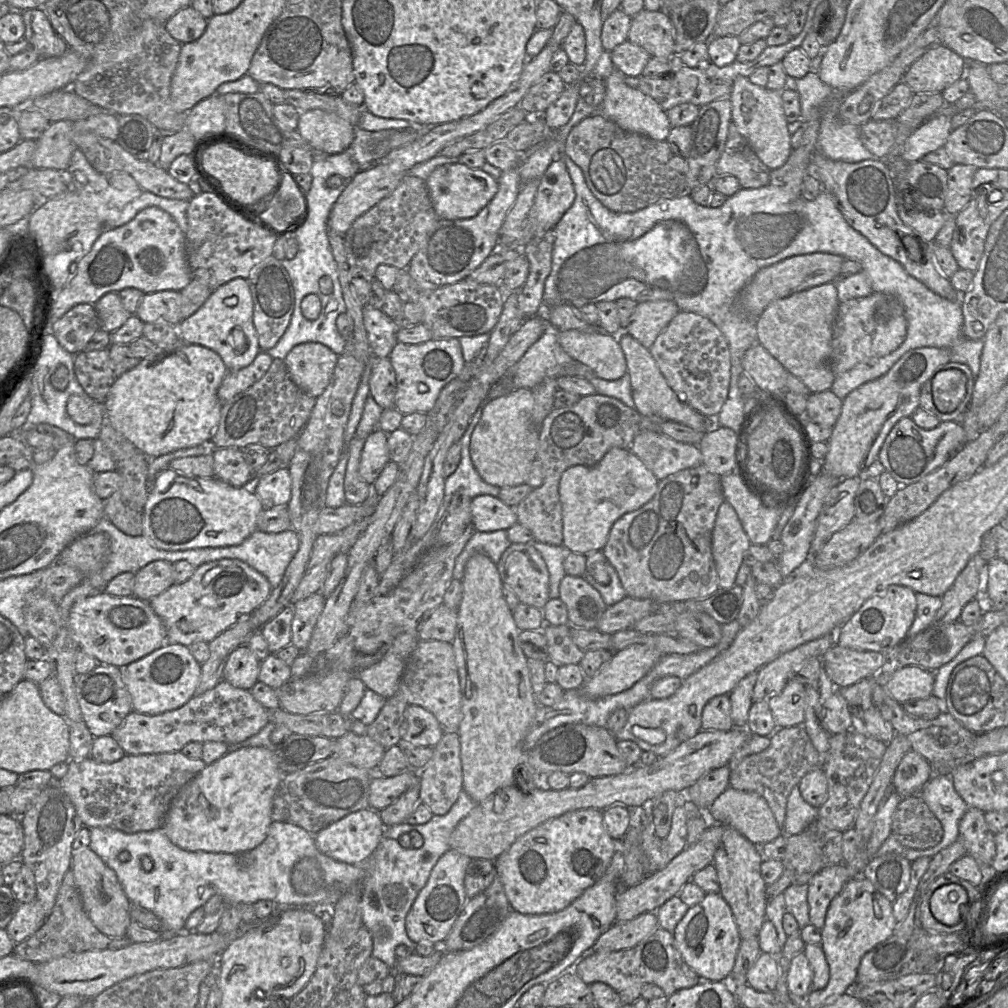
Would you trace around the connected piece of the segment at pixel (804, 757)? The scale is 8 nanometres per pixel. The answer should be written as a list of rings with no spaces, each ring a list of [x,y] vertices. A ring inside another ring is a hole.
[[[804,726],[776,728],[770,736],[770,745],[763,751],[744,757],[739,763],[728,763],[731,768],[729,786],[755,792],[768,803],[777,824],[783,829],[788,797],[792,789],[810,771],[822,767],[822,758],[814,747]]]

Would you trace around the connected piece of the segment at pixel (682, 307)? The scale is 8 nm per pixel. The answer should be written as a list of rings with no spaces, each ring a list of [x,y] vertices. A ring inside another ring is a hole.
[[[578,97],[577,104],[576,104],[577,111],[575,112],[574,116],[571,117],[571,119],[568,121],[568,123],[567,123],[565,126],[563,126],[563,127],[561,127],[561,128],[559,128],[559,129],[557,129],[557,130],[551,131],[551,137],[554,137],[554,138],[556,139],[556,141],[560,142],[560,144],[561,144],[561,151],[559,152],[559,156],[558,156],[558,158],[559,158],[560,160],[562,160],[562,161],[565,163],[565,165],[566,165],[566,167],[567,167],[567,169],[568,169],[569,175],[570,175],[570,177],[571,177],[571,179],[572,179],[572,182],[573,182],[573,186],[574,186],[574,190],[575,190],[576,197],[575,197],[575,200],[574,200],[572,206],[568,209],[568,211],[562,216],[562,218],[560,219],[560,221],[559,221],[559,222],[556,224],[556,226],[553,228],[554,236],[555,236],[555,241],[554,241],[554,247],[553,247],[553,252],[552,252],[551,272],[550,272],[549,276],[547,277],[547,279],[546,279],[546,281],[545,281],[545,285],[544,285],[544,293],[543,293],[543,308],[544,308],[544,309],[549,309],[549,308],[551,308],[551,307],[555,307],[555,306],[562,305],[562,304],[570,304],[570,305],[576,307],[577,309],[581,309],[583,306],[585,306],[585,305],[587,305],[587,304],[596,304],[596,303],[601,302],[601,301],[616,301],[616,300],[618,300],[618,299],[620,299],[620,298],[629,298],[629,299],[632,299],[632,300],[636,301],[637,303],[645,302],[645,301],[669,300],[669,301],[673,301],[673,302],[675,302],[675,303],[677,304],[677,306],[678,306],[678,308],[679,308],[680,311],[684,311],[684,312],[694,312],[694,313],[700,314],[700,315],[703,316],[703,317],[708,318],[709,320],[711,320],[711,321],[716,325],[716,327],[717,327],[717,328],[721,331],[721,333],[724,335],[724,337],[725,337],[725,339],[726,339],[726,341],[727,341],[727,343],[728,343],[729,351],[730,351],[730,363],[731,363],[731,370],[730,370],[730,372],[731,372],[731,374],[730,374],[730,382],[729,382],[729,391],[728,391],[728,396],[727,396],[727,398],[726,398],[726,401],[725,401],[724,405],[722,406],[722,409],[720,410],[720,412],[719,412],[719,414],[718,414],[718,423],[719,423],[719,425],[720,425],[721,427],[727,427],[727,428],[730,428],[730,429],[734,430],[734,431],[737,433],[738,430],[739,430],[739,427],[740,427],[740,423],[741,423],[741,420],[742,420],[742,416],[743,416],[743,414],[744,414],[743,399],[742,399],[742,395],[740,394],[740,391],[739,391],[739,388],[738,388],[738,379],[739,379],[739,376],[741,375],[741,373],[743,373],[743,368],[742,368],[742,357],[743,357],[744,353],[745,353],[749,348],[751,348],[752,346],[754,346],[755,344],[758,343],[758,336],[757,336],[757,330],[756,330],[756,322],[757,322],[757,319],[748,317],[748,316],[745,315],[745,314],[739,309],[739,307],[738,307],[738,297],[739,297],[739,294],[740,294],[741,290],[742,290],[742,289],[743,289],[743,288],[744,288],[744,287],[751,281],[751,279],[754,277],[754,275],[755,275],[761,268],[764,268],[764,267],[767,267],[767,266],[771,266],[771,265],[773,265],[773,264],[775,264],[775,263],[777,263],[777,262],[780,262],[780,261],[782,261],[782,260],[784,260],[784,259],[787,259],[787,258],[790,258],[790,257],[793,257],[793,256],[804,255],[804,254],[811,254],[811,253],[816,253],[816,252],[829,253],[829,254],[839,255],[839,256],[843,257],[845,260],[853,260],[853,261],[857,261],[857,262],[859,262],[860,265],[861,265],[861,268],[862,268],[860,273],[863,273],[863,274],[866,275],[866,277],[868,278],[868,280],[869,280],[869,282],[870,282],[872,291],[873,291],[873,292],[890,293],[890,294],[893,294],[894,296],[896,296],[896,297],[900,300],[900,302],[902,303],[902,305],[903,305],[903,307],[904,307],[905,316],[906,316],[906,320],[907,320],[907,333],[906,333],[906,337],[905,337],[905,340],[902,342],[902,344],[901,344],[898,348],[896,348],[894,351],[892,351],[891,353],[889,353],[889,354],[887,354],[887,355],[885,355],[885,356],[883,356],[883,357],[876,358],[876,359],[872,359],[872,360],[870,360],[870,361],[867,362],[867,363],[858,364],[857,366],[855,366],[854,368],[852,368],[852,369],[850,369],[850,370],[848,370],[848,371],[846,371],[846,372],[843,372],[843,373],[840,373],[840,374],[835,375],[834,382],[833,382],[833,384],[832,384],[832,386],[831,386],[831,388],[830,388],[829,390],[830,390],[833,394],[835,394],[840,400],[843,400],[843,399],[844,399],[850,392],[852,392],[853,390],[855,390],[855,389],[858,388],[859,386],[863,385],[864,383],[869,382],[869,381],[872,381],[872,380],[875,380],[875,379],[877,379],[877,378],[883,376],[884,374],[886,374],[886,373],[891,369],[891,367],[892,367],[892,366],[893,366],[893,365],[894,365],[894,364],[895,364],[895,363],[896,363],[896,362],[897,362],[897,361],[898,361],[898,360],[899,360],[899,359],[900,359],[906,352],[908,352],[908,351],[910,351],[910,350],[912,350],[912,349],[915,349],[915,348],[920,348],[920,347],[938,347],[938,348],[947,348],[947,349],[949,349],[949,351],[950,351],[950,353],[951,353],[951,360],[952,360],[951,362],[960,362],[960,363],[966,364],[966,365],[970,368],[970,370],[971,370],[973,376],[974,376],[975,378],[977,377],[978,372],[979,372],[979,370],[980,370],[980,357],[981,357],[981,353],[982,353],[982,350],[983,350],[983,340],[973,340],[973,339],[968,339],[968,338],[966,338],[966,337],[963,336],[963,333],[962,333],[962,327],[963,327],[963,315],[962,315],[962,307],[961,307],[961,303],[960,303],[961,295],[960,295],[960,297],[959,297],[959,300],[948,300],[948,299],[945,299],[945,298],[943,298],[943,297],[937,295],[937,294],[934,293],[933,291],[931,291],[931,290],[930,290],[927,286],[925,286],[922,282],[920,282],[920,281],[917,280],[916,278],[914,278],[914,277],[912,277],[911,275],[909,275],[909,274],[905,271],[905,269],[902,267],[902,265],[901,265],[900,263],[898,263],[898,262],[895,261],[894,259],[892,259],[892,258],[886,256],[885,254],[883,254],[882,252],[880,252],[880,251],[879,251],[879,250],[878,250],[878,249],[877,249],[877,248],[876,248],[876,247],[875,247],[875,246],[874,246],[874,245],[873,245],[873,244],[872,244],[872,243],[871,243],[871,242],[870,242],[864,235],[862,235],[860,232],[856,231],[852,226],[850,226],[850,225],[847,223],[847,221],[845,220],[845,218],[843,217],[843,215],[841,214],[841,212],[839,211],[839,209],[837,208],[837,206],[836,206],[836,204],[835,204],[835,201],[834,201],[832,195],[831,195],[830,193],[828,193],[826,190],[821,191],[820,194],[819,194],[813,201],[808,201],[808,200],[802,198],[801,196],[796,197],[796,196],[794,196],[792,193],[788,193],[788,192],[784,191],[783,189],[781,189],[781,188],[779,188],[779,187],[777,187],[777,186],[774,186],[774,185],[772,185],[772,184],[769,183],[769,184],[766,185],[766,186],[763,186],[763,187],[760,187],[760,188],[755,188],[755,189],[745,189],[745,188],[741,188],[741,189],[740,189],[739,191],[737,191],[734,195],[728,197],[727,200],[725,201],[725,203],[724,203],[722,206],[718,207],[718,208],[711,208],[711,207],[704,207],[704,206],[701,206],[701,205],[695,203],[695,202],[692,200],[692,198],[690,197],[690,195],[686,195],[686,196],[683,196],[683,197],[681,197],[681,198],[663,199],[663,200],[658,201],[658,202],[655,203],[655,204],[652,204],[652,205],[650,205],[650,206],[648,206],[648,207],[645,207],[645,208],[643,208],[643,209],[640,209],[640,210],[638,210],[638,211],[636,211],[636,212],[617,213],[617,212],[613,212],[613,211],[609,210],[608,208],[606,208],[606,207],[605,207],[605,206],[604,206],[604,205],[603,205],[603,204],[602,204],[602,203],[601,203],[601,202],[600,202],[600,201],[593,195],[593,193],[591,192],[591,190],[588,188],[588,186],[587,186],[587,184],[586,184],[586,181],[585,181],[585,178],[584,178],[584,175],[583,175],[583,172],[582,172],[582,170],[580,169],[580,167],[577,166],[577,165],[571,160],[571,158],[570,158],[569,156],[567,156],[567,155],[565,154],[565,152],[564,152],[564,147],[565,147],[565,144],[566,144],[566,140],[567,140],[567,138],[568,138],[568,135],[569,135],[570,132],[572,131],[572,129],[573,129],[576,125],[578,125],[583,119],[585,119],[585,118],[587,118],[587,117],[589,117],[589,116],[595,115],[595,114],[597,114],[597,113],[601,113],[601,104],[600,104],[600,103],[598,104],[597,107],[588,105],[588,106],[585,107],[584,109],[583,109],[583,103],[584,103],[584,100],[581,100],[580,97]]]

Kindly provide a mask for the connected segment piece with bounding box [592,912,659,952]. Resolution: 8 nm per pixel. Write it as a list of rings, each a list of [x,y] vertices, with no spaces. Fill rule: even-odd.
[[[646,912],[628,921],[615,922],[598,937],[592,949],[594,952],[630,949],[658,928],[656,913]]]

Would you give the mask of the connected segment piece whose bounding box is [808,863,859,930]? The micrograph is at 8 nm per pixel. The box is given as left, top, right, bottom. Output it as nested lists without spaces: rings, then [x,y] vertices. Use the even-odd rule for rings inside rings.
[[[845,863],[828,866],[816,873],[808,883],[810,924],[821,930],[831,901],[842,891],[845,884],[859,876],[857,870]]]

